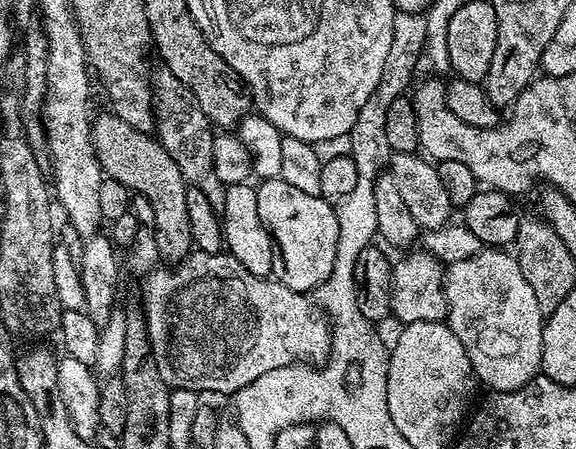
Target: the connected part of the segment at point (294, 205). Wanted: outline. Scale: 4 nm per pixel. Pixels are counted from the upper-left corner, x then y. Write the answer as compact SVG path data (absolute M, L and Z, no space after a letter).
M278 178L263 179L256 186L258 196L258 216L262 216L262 224L266 232L272 237L272 244L276 251L276 259L272 265L275 281L280 281L285 291L296 296L304 296L307 292L314 292L334 272L334 256L338 252L338 216L337 207L320 196L309 196L286 184L286 180Z

